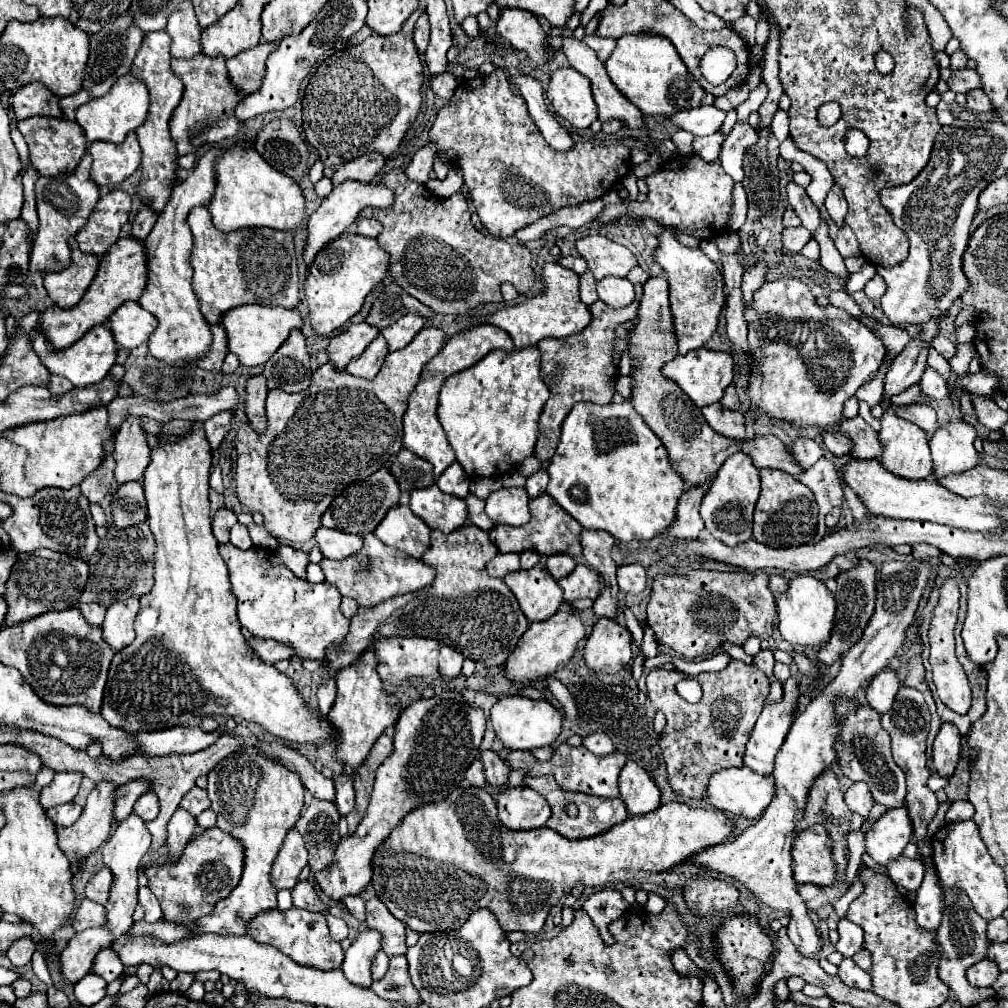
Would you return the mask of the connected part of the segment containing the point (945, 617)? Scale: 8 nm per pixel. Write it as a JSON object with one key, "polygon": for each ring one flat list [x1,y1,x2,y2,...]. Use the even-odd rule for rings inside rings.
{"polygon":[[946,579,940,585,940,599,938,605,932,611,932,621,930,621,930,663,932,663,932,673,934,673,934,685,938,691,940,700,952,711,960,715,967,714,972,703,972,691,966,679,966,673,962,671,962,665,956,659,954,653,954,625,956,625,956,615,958,615,958,583,956,579]]}

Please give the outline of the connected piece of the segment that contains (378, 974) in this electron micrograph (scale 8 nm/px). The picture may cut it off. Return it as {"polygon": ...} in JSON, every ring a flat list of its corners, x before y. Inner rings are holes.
{"polygon":[[380,951,372,963,372,981,380,981,386,973,386,967,388,967,388,955]]}

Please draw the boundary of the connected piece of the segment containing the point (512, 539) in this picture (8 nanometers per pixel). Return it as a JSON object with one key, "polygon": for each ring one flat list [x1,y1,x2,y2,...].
{"polygon":[[540,495,536,499,530,499,530,521,522,527,510,527,510,525,496,525,490,531,490,539,498,545,500,553,520,553,524,551,538,551,540,555,556,555,556,553,566,553,566,555,578,555,582,551,580,547,580,531,582,525,578,525,558,503,548,495]]}

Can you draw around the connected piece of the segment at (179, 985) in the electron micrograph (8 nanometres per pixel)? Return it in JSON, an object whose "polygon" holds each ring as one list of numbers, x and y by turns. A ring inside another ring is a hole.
{"polygon":[[179,972,177,977,170,983,170,990,172,992,185,994,194,980,195,978,193,973]]}

